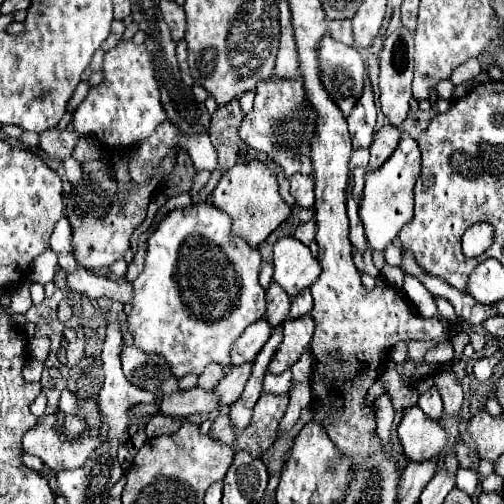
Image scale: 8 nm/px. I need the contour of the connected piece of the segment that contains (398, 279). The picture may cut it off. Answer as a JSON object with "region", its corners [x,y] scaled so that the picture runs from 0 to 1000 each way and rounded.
{"region":[[[764,522],[764,530],[756,534],[756,546],[760,546],[760,554],[772,562],[772,565],[780,565],[780,569],[796,569],[800,565],[800,538],[792,534],[792,530],[780,530],[780,526],[768,526]]]}

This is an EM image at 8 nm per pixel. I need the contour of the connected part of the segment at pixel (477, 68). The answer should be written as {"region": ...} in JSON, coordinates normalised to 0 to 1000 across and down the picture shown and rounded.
{"region":[[[935,113],[935,117],[927,117],[923,125],[915,125],[899,145],[895,145],[895,165],[899,169],[911,169],[911,165],[923,165],[923,161],[931,161],[931,157],[938,157],[938,153],[946,153],[954,145],[954,125],[950,125],[950,117],[942,113]]]}

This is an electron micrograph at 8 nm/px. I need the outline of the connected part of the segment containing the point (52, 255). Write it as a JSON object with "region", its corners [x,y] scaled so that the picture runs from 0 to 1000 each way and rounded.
{"region":[[[89,498],[81,502],[65,526],[62,526],[62,538],[58,538],[58,550],[62,558],[73,558],[73,562],[97,562],[105,558],[109,542],[117,538],[117,526],[113,526],[113,502],[109,498]]]}

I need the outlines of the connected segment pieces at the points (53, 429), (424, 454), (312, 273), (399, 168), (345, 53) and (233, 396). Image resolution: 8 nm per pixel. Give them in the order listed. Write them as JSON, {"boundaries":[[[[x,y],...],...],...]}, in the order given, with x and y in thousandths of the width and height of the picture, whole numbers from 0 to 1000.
{"boundaries":[[[[93,823],[89,839],[69,843],[46,867],[46,891],[77,907],[105,935],[149,931],[169,923],[177,899],[200,879],[204,855],[192,867],[165,859],[157,871],[133,871],[117,855],[117,827]]],[[[831,808],[804,812],[788,863],[804,903],[815,915],[871,911],[903,895],[903,879],[891,875],[887,855],[875,847],[875,839],[843,827]]],[[[562,470],[546,482],[546,542],[542,554],[581,589],[593,577],[617,569],[617,562],[633,550],[637,526],[629,510],[617,506],[613,490],[605,490],[585,470]]],[[[800,268],[780,312],[756,327],[756,335],[724,343],[724,375],[712,399],[712,431],[724,446],[724,466],[744,498],[764,498],[796,458],[796,450],[819,431],[819,371],[835,343],[835,304],[827,280]]],[[[649,65],[633,81],[629,113],[633,157],[653,192],[688,232],[720,181],[724,161],[720,113],[704,93],[661,81],[661,73],[653,73]]],[[[486,720],[474,728],[458,728],[446,748],[435,756],[431,764],[431,784],[438,792],[438,804],[458,804],[474,792],[490,752],[498,748],[498,724],[502,720]]]]}

